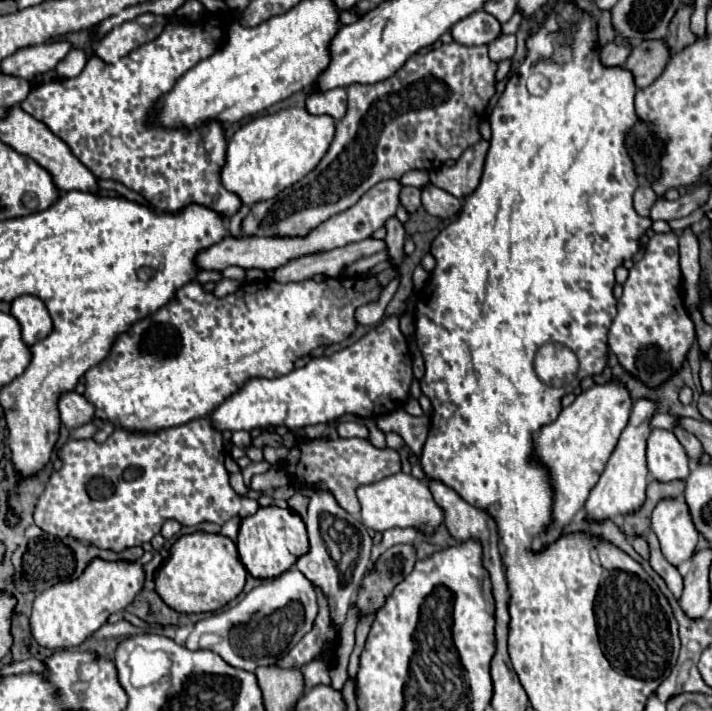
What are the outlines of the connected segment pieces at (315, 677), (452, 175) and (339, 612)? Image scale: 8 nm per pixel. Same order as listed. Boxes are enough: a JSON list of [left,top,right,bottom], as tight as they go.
[[301,659,331,691],[431,141,489,199],[297,491,371,629]]

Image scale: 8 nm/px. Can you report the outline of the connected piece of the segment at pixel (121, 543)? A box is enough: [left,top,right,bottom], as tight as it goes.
[35,417,259,551]

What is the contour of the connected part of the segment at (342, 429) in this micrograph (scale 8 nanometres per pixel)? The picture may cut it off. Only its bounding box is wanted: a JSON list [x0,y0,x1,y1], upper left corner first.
[337,421,369,439]

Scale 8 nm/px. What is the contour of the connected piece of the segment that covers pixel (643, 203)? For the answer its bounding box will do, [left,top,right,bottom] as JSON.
[633,187,659,217]

